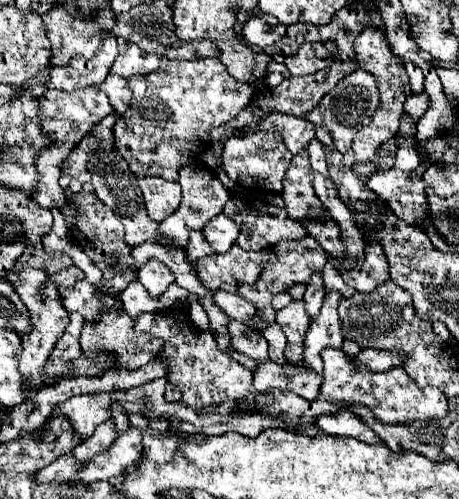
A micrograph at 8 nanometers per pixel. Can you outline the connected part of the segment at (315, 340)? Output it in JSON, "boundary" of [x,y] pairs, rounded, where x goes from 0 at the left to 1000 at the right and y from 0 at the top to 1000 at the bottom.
{"boundary":[[[719,583],[706,595],[697,631],[675,647],[675,659],[667,663],[667,703],[662,703],[662,723],[675,727],[675,739],[688,747],[702,747],[702,719],[697,719],[697,699],[710,691],[745,695],[749,675],[741,663],[741,643],[736,643],[736,603],[745,599],[741,583]]]}

